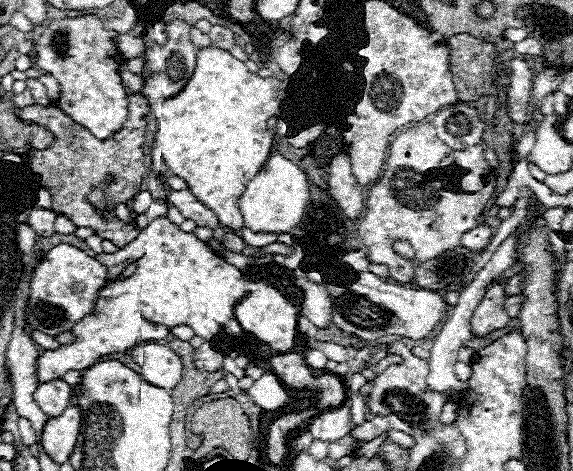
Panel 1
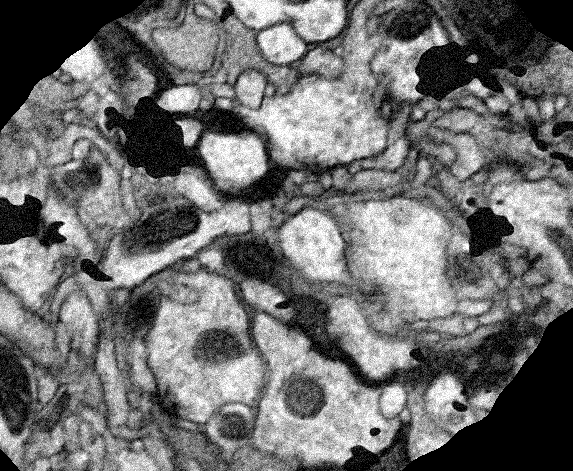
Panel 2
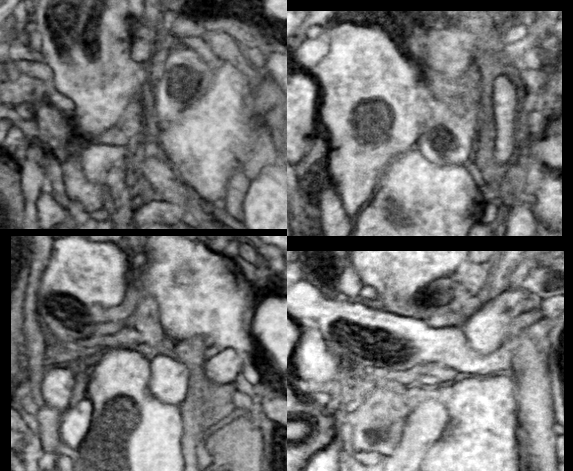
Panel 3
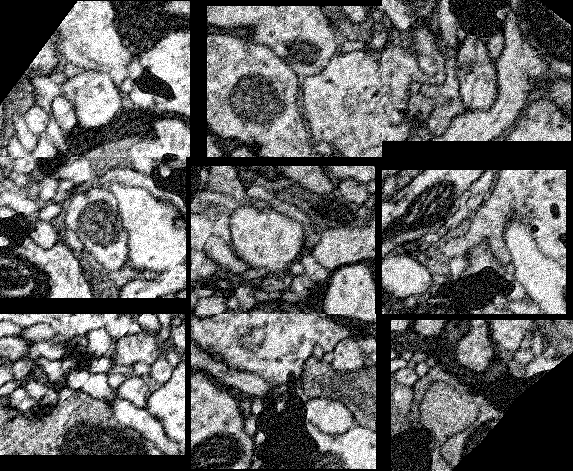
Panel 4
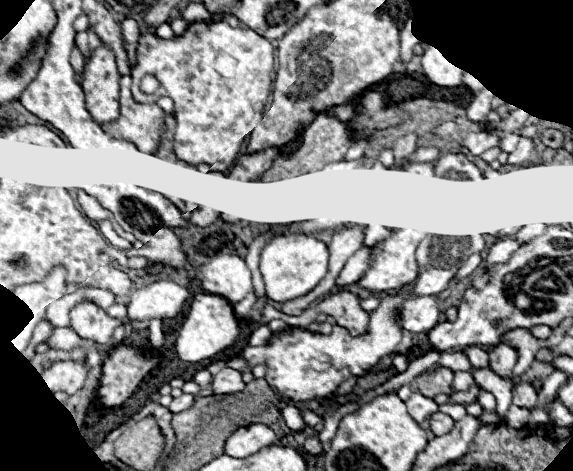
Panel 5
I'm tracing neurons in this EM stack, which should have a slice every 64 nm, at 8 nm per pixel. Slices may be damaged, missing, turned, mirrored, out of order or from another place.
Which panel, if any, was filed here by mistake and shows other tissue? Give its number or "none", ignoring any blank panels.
none

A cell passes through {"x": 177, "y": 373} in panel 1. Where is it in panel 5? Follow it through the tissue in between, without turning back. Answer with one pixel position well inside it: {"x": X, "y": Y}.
{"x": 248, "y": 440}

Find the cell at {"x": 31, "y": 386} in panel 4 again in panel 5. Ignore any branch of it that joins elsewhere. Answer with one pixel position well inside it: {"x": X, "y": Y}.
{"x": 524, "y": 395}

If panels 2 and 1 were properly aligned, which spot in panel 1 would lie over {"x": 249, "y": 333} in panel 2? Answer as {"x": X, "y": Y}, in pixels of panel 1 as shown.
{"x": 381, "y": 178}

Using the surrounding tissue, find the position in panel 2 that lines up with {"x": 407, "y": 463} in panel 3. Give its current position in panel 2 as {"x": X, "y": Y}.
{"x": 46, "y": 171}

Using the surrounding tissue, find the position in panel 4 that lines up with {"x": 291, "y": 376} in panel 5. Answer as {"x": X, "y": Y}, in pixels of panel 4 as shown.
{"x": 282, "y": 351}

